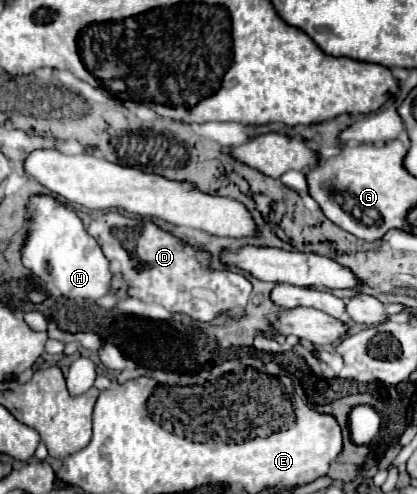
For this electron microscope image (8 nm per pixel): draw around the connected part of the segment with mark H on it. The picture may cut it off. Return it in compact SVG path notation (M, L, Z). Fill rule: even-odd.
M36 195L30 199L28 225L30 231L28 243L22 249L22 261L40 281L54 283L66 299L74 301L96 301L100 297L116 293L108 259L102 255L96 239L88 235L74 211L58 205L50 195Z

